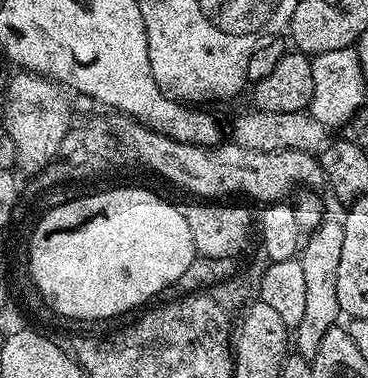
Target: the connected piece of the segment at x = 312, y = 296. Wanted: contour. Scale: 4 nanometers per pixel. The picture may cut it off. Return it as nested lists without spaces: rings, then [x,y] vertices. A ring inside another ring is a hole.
[[[326,217],[314,231],[308,232],[301,245],[299,260],[303,267],[304,284],[307,285],[307,303],[303,319],[292,332],[291,343],[302,359],[313,360],[315,353],[319,353],[319,341],[323,341],[323,333],[327,333],[327,329],[338,322],[337,315],[342,314],[339,293],[335,293],[335,277],[339,277],[339,253],[343,249],[344,228],[340,218]]]

